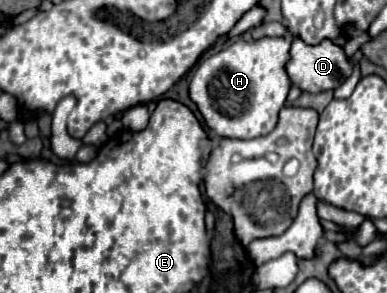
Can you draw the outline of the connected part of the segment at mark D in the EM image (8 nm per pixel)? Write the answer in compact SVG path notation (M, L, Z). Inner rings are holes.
M294 37L290 55L292 55L292 59L286 65L288 77L296 87L300 87L306 93L322 93L322 91L328 91L328 89L336 89L354 71L354 59L346 57L344 49L340 45L336 45L332 39L324 39L318 45L308 45L300 37Z

